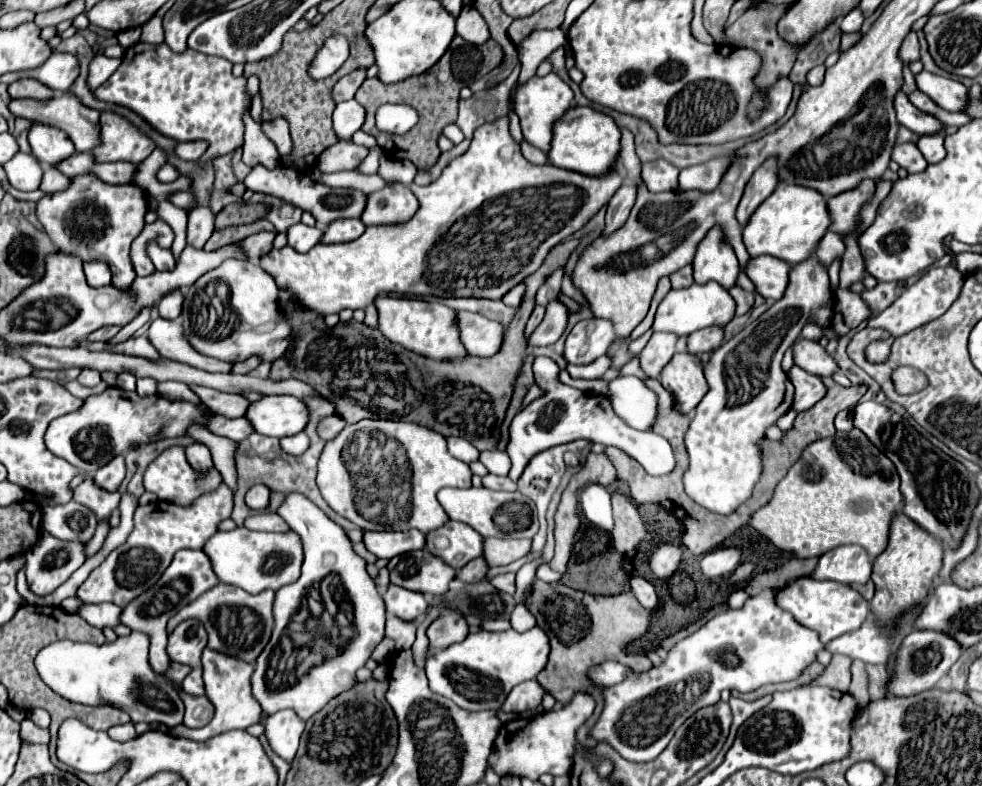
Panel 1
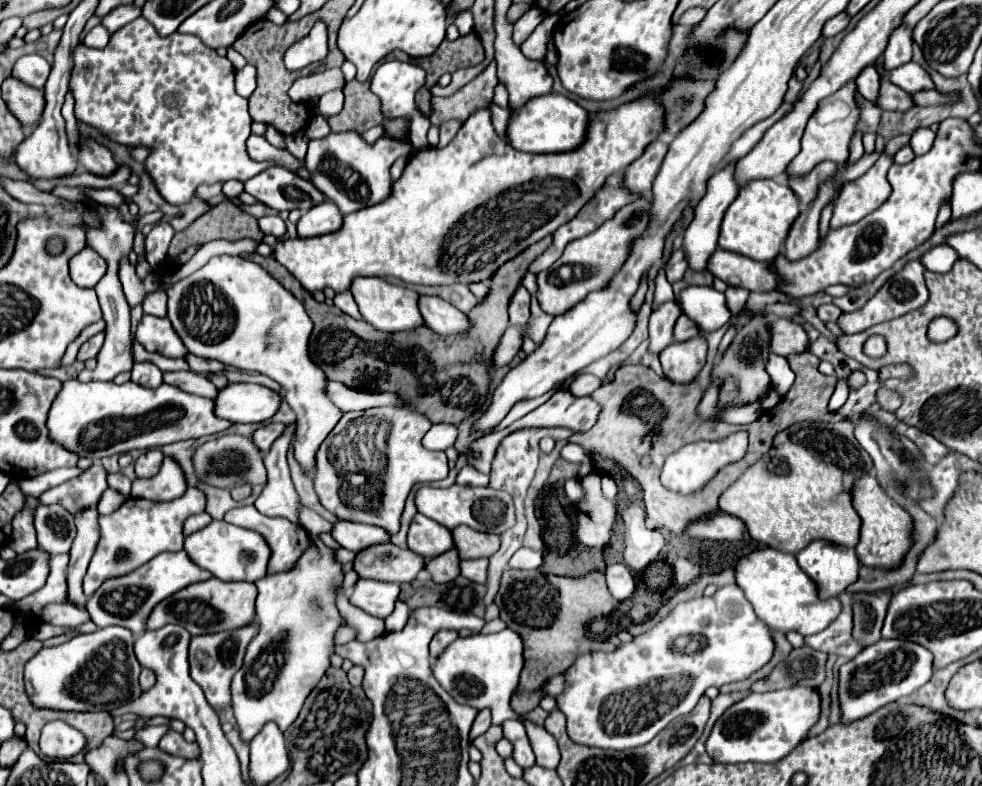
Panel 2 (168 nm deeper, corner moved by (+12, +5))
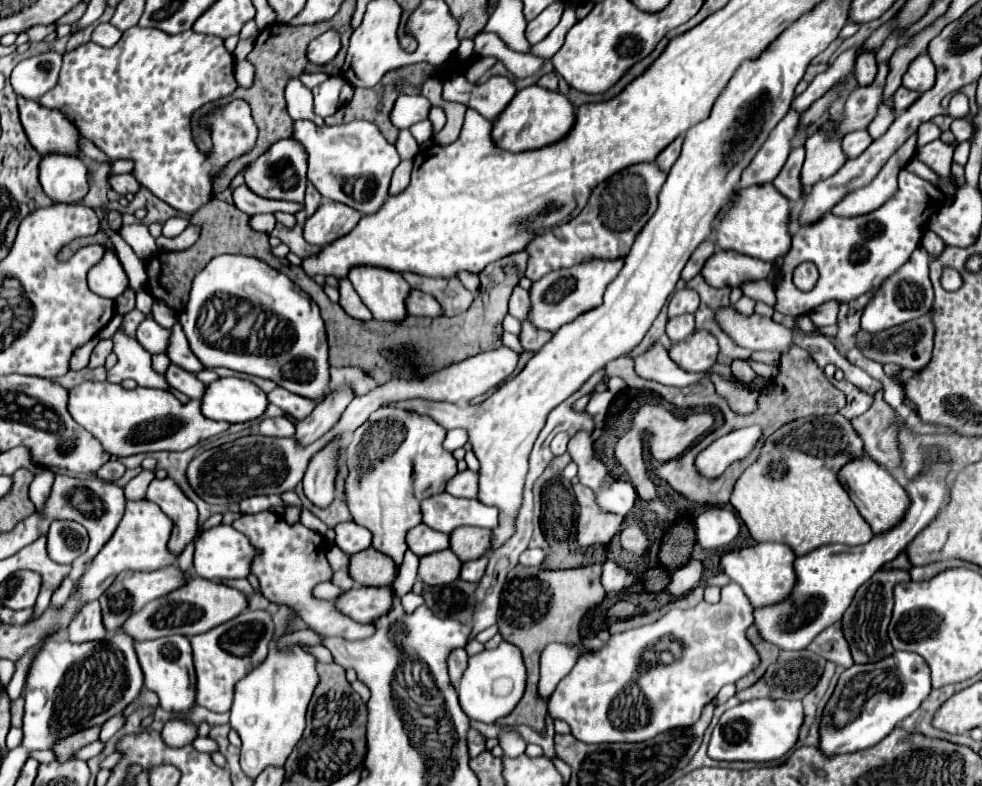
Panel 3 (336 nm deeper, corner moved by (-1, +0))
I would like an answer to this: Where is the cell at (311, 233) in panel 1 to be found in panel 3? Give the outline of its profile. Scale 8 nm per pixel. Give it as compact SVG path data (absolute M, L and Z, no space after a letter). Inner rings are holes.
M251 215L249 225L251 225L251 229L255 229L255 231L271 233L273 227L275 227L275 217L273 217L273 215Z

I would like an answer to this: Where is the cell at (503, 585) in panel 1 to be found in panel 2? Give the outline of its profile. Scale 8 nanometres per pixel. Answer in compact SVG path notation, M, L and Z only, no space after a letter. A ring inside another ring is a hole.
M486 558L462 560L460 562L460 570L462 570L462 576L466 576L468 580L478 582L478 584L486 584L486 578L488 578L488 560Z

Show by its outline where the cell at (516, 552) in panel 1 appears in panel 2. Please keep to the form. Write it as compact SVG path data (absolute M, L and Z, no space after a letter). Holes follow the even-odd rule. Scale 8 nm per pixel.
M456 526L452 530L452 536L462 560L488 558L492 556L492 552L496 552L496 548L500 548L500 536L476 532L468 526Z

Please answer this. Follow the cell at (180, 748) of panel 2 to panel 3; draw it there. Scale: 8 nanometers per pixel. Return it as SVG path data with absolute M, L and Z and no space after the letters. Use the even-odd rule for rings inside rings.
M171 719L165 723L163 731L163 741L171 747L183 747L183 745L189 745L195 741L197 737L197 725L189 719Z

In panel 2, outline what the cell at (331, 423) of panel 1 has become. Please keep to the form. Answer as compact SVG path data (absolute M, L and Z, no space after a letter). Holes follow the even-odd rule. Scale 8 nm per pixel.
M214 256L210 262L166 290L168 318L188 352L220 360L246 372L260 372L288 390L288 404L296 414L294 456L312 474L314 454L342 412L324 396L324 372L308 356L312 320L302 302L282 288L264 268L240 256Z

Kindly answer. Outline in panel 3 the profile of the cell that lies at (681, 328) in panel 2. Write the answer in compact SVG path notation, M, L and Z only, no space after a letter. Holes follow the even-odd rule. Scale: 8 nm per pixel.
M683 313L681 317L671 317L667 319L667 325L665 325L665 333L667 337L675 343L675 341L685 341L695 329L695 321L693 321L693 315L689 313Z

